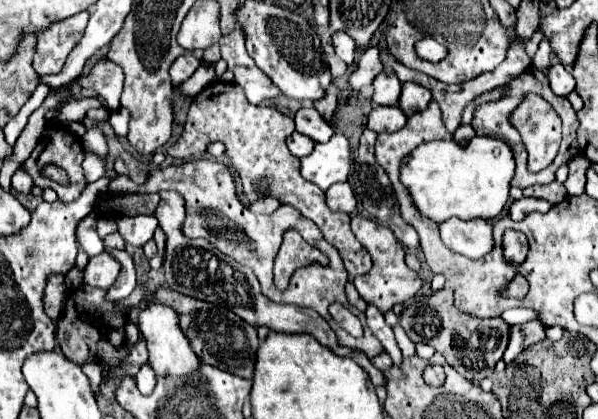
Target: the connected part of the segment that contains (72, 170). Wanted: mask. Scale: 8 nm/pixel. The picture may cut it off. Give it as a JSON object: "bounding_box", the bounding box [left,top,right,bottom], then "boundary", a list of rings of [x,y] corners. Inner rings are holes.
{"bounding_box":[25,127,87,203],"boundary":[[[53,127],[53,141],[49,139],[49,133],[51,133],[51,131],[45,131],[45,135],[39,139],[39,145],[37,145],[35,151],[31,153],[31,157],[25,161],[25,171],[29,171],[29,175],[33,175],[33,183],[35,183],[35,185],[39,185],[39,187],[51,187],[51,189],[59,195],[59,199],[61,199],[63,203],[71,203],[71,201],[75,201],[75,199],[81,195],[81,191],[87,187],[87,179],[85,179],[85,175],[83,175],[83,167],[81,167],[81,163],[83,163],[83,143],[81,143],[81,139],[75,139],[75,135],[71,135],[71,133],[69,133],[67,129],[63,129],[63,127],[57,127],[57,129]],[[45,165],[57,165],[57,167],[65,169],[67,175],[69,175],[69,179],[71,179],[71,185],[69,185],[69,187],[63,187],[63,185],[51,181],[51,179],[43,177],[41,171],[43,171]]]}

